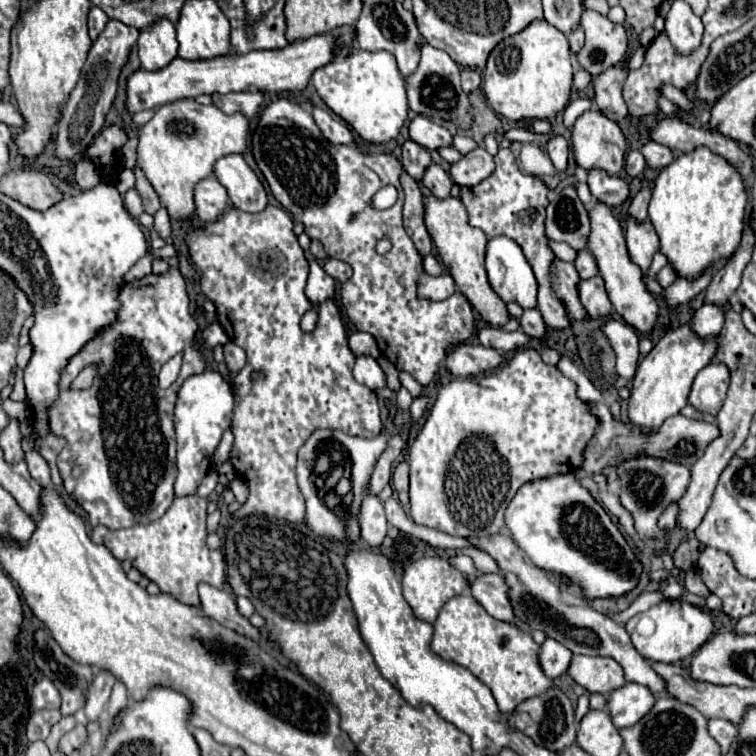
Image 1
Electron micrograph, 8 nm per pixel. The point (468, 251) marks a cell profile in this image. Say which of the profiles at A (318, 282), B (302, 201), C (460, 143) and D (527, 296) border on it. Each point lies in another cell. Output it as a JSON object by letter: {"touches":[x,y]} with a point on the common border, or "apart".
{"A":"apart","B":{"touches":[467,299]},"C":"apart","D":{"touches":[487,275]}}

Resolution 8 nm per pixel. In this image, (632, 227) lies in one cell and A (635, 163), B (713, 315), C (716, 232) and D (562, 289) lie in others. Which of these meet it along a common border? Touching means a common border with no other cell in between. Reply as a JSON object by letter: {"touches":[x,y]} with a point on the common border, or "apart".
{"A":"apart","B":"apart","C":{"touches":[655,233]},"D":"apart"}

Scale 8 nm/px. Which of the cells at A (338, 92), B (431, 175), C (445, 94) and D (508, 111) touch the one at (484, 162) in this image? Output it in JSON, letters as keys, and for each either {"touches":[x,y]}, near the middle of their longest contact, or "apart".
{"A":"apart","B":{"touches":[450,175]},"C":"apart","D":"apart"}

